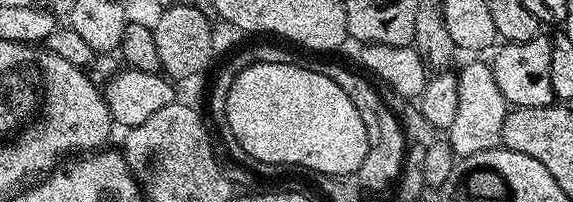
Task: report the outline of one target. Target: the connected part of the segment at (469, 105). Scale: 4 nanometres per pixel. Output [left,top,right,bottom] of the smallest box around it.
[448,62,508,156]

